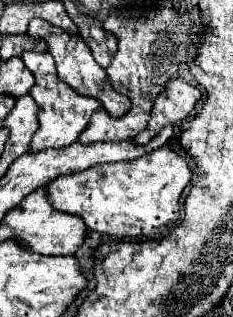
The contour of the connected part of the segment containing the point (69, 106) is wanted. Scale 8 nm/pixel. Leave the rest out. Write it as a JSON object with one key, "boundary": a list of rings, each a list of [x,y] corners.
{"boundary":[[[25,51],[21,55],[21,59],[23,59],[25,67],[35,75],[35,85],[29,93],[35,99],[35,103],[41,107],[39,131],[33,135],[29,151],[37,153],[37,151],[47,149],[47,147],[67,147],[67,145],[71,145],[73,141],[77,141],[81,131],[89,125],[91,115],[101,107],[101,103],[97,103],[95,99],[89,99],[85,95],[77,95],[77,91],[73,91],[65,81],[61,81],[57,77],[57,71],[55,71],[53,55],[49,55],[47,51],[43,51],[43,53]]]}

